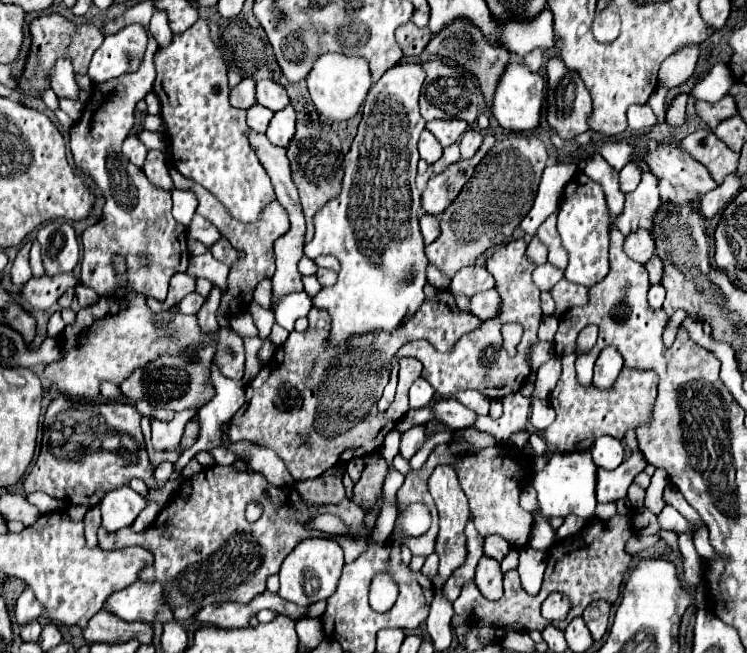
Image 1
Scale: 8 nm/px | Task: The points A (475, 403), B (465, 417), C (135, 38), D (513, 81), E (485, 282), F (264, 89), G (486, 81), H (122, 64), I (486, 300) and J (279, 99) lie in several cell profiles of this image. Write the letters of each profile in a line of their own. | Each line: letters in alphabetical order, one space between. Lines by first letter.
A
B
C H
D
E
F J
G
I

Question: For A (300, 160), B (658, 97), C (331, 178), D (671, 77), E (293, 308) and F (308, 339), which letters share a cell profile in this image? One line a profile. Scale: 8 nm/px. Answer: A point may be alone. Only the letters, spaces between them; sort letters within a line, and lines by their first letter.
A C
B
D
E
F

